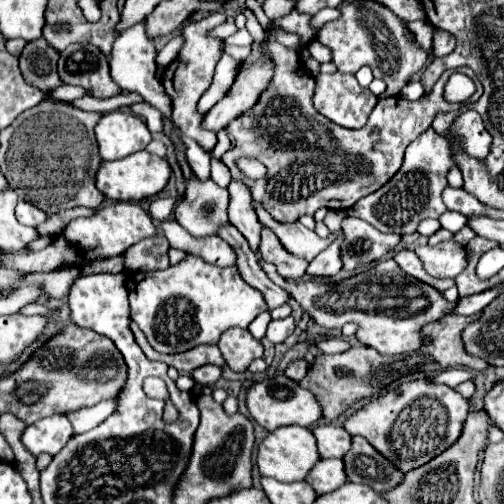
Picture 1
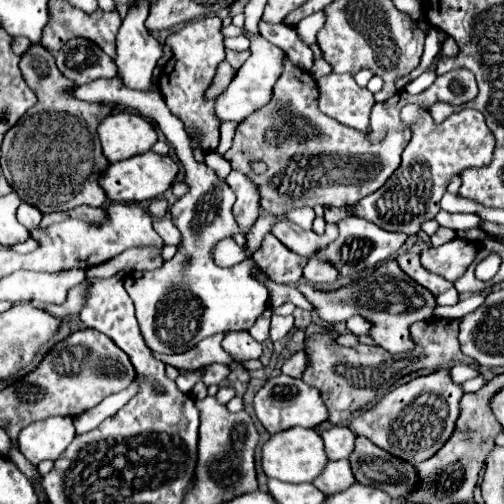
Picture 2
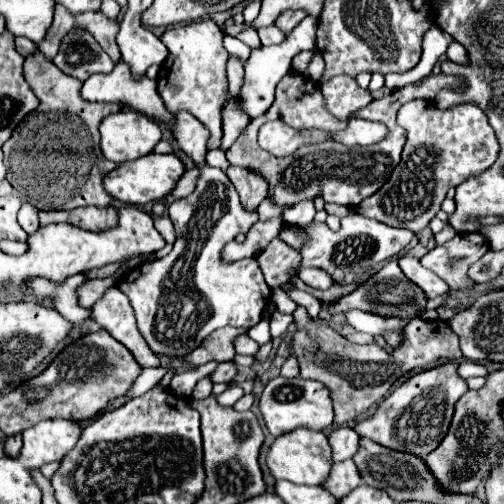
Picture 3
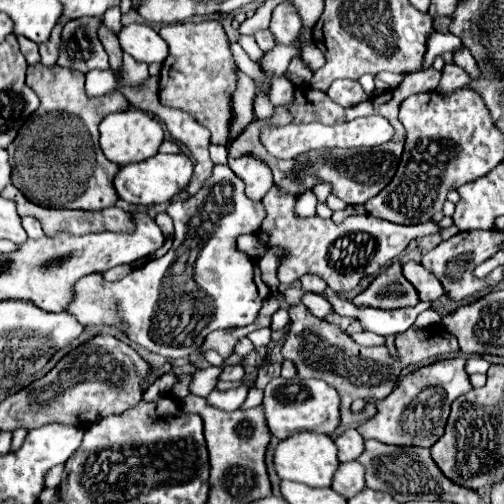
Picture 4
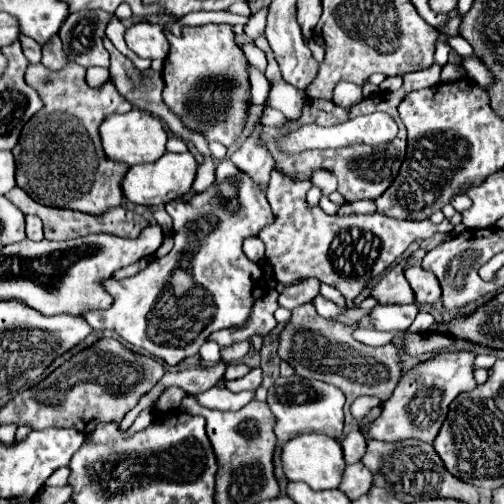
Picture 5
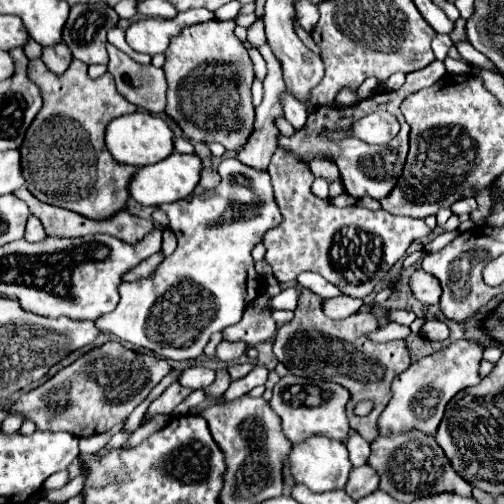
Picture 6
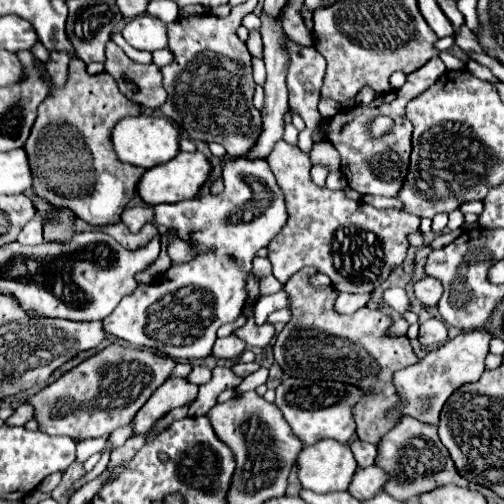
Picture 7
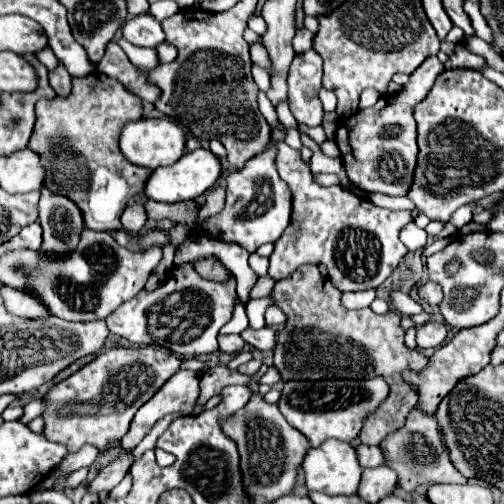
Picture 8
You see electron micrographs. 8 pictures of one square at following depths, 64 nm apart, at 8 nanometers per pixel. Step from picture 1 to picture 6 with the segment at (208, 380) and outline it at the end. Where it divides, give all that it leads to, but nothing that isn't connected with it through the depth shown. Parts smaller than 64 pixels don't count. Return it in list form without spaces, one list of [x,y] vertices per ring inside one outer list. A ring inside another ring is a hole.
[[[242,362],[242,364],[230,364],[230,366],[228,366],[228,372],[230,372],[230,376],[232,376],[234,380],[238,380],[238,378],[244,378],[252,368],[254,368],[254,366],[252,366],[250,362]]]

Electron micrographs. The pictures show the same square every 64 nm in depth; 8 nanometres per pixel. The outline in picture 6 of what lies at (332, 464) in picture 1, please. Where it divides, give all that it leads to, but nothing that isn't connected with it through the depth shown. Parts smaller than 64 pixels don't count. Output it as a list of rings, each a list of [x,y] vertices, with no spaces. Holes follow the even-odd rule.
[[[360,466],[360,468],[352,468],[348,484],[346,484],[346,494],[354,500],[360,500],[368,494],[372,494],[380,484],[380,476],[372,466]]]

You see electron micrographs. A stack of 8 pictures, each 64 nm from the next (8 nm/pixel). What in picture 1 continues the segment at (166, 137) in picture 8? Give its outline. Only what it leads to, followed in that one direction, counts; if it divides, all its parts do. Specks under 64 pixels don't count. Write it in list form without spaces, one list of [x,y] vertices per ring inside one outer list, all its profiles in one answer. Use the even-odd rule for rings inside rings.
[[[108,112],[96,124],[100,156],[104,160],[120,160],[144,150],[152,142],[152,134],[140,116],[130,112]]]

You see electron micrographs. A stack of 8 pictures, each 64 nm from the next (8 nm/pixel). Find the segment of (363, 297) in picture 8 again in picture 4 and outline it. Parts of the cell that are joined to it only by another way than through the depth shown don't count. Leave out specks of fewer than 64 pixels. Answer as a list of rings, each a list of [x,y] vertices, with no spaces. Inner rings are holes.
[[[306,294],[302,298],[302,304],[318,318],[326,318],[330,312],[332,312],[332,306],[330,302],[322,296],[322,294]]]

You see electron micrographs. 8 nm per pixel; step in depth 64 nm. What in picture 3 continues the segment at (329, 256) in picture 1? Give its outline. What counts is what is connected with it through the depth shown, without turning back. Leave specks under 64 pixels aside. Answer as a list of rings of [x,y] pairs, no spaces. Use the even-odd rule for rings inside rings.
[[[304,268],[304,270],[300,270],[298,276],[306,286],[310,286],[314,290],[326,290],[326,288],[332,286],[330,276],[326,272],[318,270],[318,268]]]

